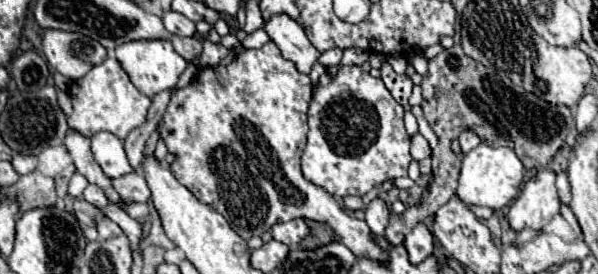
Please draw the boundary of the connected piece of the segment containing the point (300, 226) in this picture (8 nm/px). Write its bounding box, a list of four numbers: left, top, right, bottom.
[271,219,309,247]

